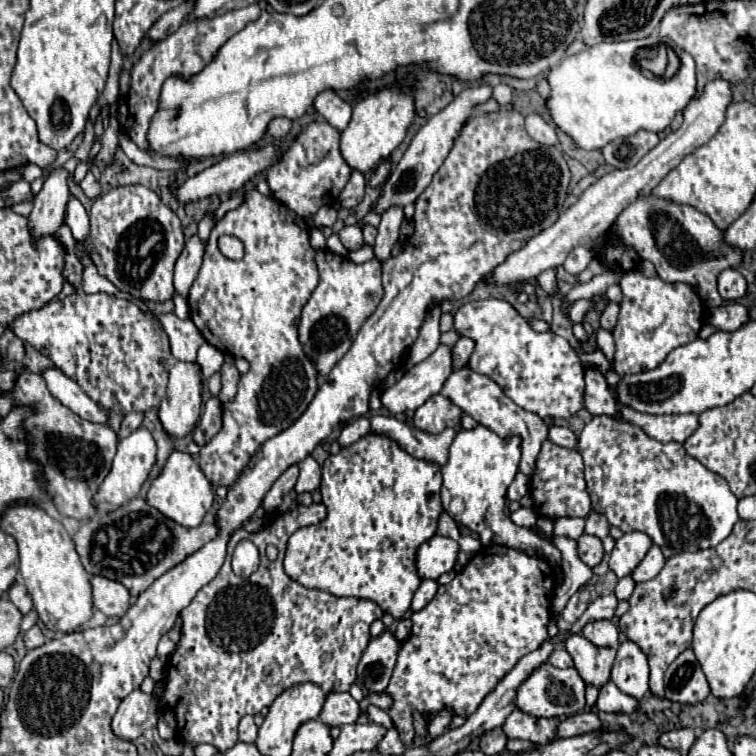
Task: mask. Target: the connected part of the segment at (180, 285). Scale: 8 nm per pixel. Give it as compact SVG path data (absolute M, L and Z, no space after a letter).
M193 235L193 237L189 237L189 241L185 241L185 247L175 263L175 289L183 297L187 295L191 283L197 277L197 271L203 261L203 253L205 253L205 243L201 243L201 239L197 235Z

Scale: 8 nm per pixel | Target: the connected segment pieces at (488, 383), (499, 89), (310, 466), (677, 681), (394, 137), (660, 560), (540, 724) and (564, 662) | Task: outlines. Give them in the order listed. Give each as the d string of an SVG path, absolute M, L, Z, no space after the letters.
M463 367L459 371L455 371L447 381L445 381L445 387L441 389L441 395L447 397L451 403L455 403L463 413L471 415L477 423L489 427L491 431L495 431L497 435L513 435L513 433L519 433L523 437L523 445L521 445L521 467L519 471L525 473L527 477L533 473L533 467L535 467L535 457L541 449L541 443L547 439L549 435L549 425L539 417L539 415L533 415L521 407L517 407L503 391L501 387L489 379L487 375L481 375L469 367Z
M495 85L493 87L493 99L497 99L497 103L501 107L507 107L511 103L511 95L513 95L513 89L509 85Z
M307 455L301 463L299 463L299 479L295 483L295 491L303 493L303 491L315 491L321 483L321 467L319 463Z
M691 649L683 651L665 671L665 699L675 703L699 703L709 695L707 679Z
M381 89L373 95L367 95L365 99L361 99L359 103L353 105L353 117L347 125L345 131L341 131L341 145L339 145L339 151L341 151L341 157L343 161L355 169L355 171L361 171L361 173L367 173L367 171L373 171L373 167L377 167L381 161L385 161L391 151L405 139L405 133L413 121L413 91L407 89L405 93L403 91L397 91L397 89Z
M653 545L649 549L649 553L645 555L645 559L637 565L637 569L633 571L633 579L639 583L639 581L649 581L649 579L655 579L659 575L659 571L663 569L665 565L665 557L661 553L661 549L657 545Z
M513 711L503 723L503 731L509 739L523 739L535 745L551 743L557 737L559 719L533 719L523 711Z
M555 645L555 651L551 653L551 657L549 657L549 663L551 665L555 665L555 667L559 667L559 669L567 669L567 667L573 667L573 659L571 659L571 655L565 651L565 647L563 645Z

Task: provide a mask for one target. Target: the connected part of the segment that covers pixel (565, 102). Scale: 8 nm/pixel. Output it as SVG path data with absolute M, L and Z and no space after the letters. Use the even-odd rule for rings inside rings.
M657 31L645 39L625 41L625 43L599 43L573 57L565 57L559 65L549 71L551 99L547 109L553 123L563 129L579 147L601 149L607 143L635 135L637 131L665 131L677 113L681 113L687 103L697 93L695 59L677 47L671 39L661 37ZM665 43L675 49L681 59L679 73L673 79L661 79L647 75L637 63L635 53L643 47L653 47Z

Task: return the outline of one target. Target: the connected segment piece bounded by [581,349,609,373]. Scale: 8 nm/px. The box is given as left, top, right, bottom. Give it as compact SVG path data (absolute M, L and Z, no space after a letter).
M597 349L595 353L585 353L585 355L581 355L581 361L585 363L585 365L593 365L597 371L601 371L601 373L607 373L607 369L609 369L609 363L607 363L607 359L605 359L605 355Z

